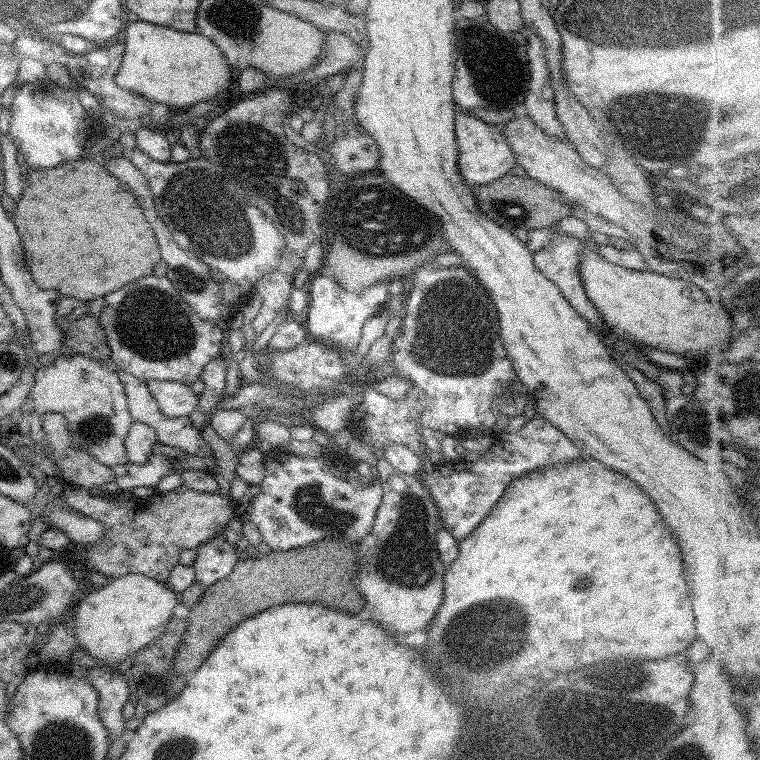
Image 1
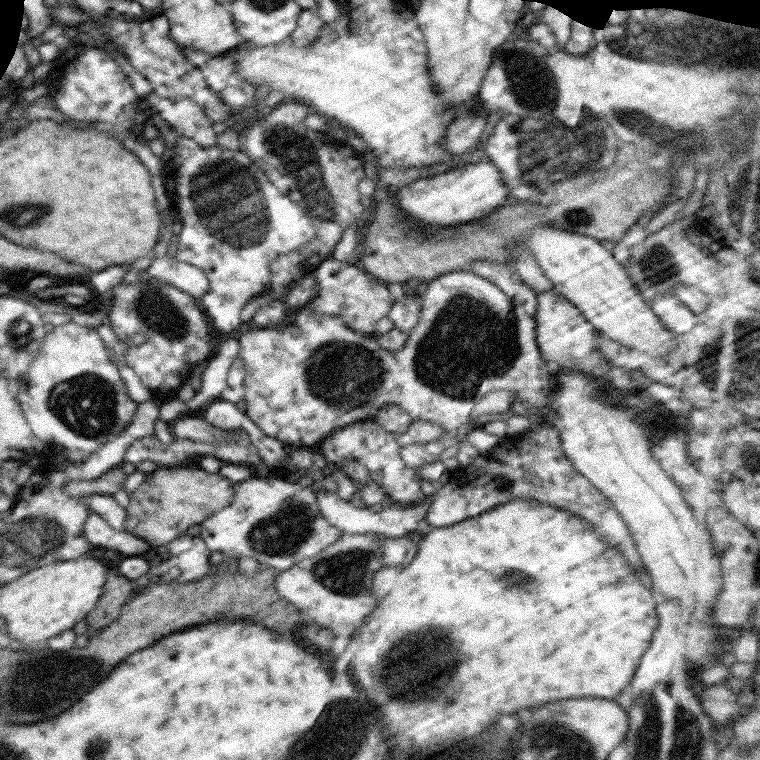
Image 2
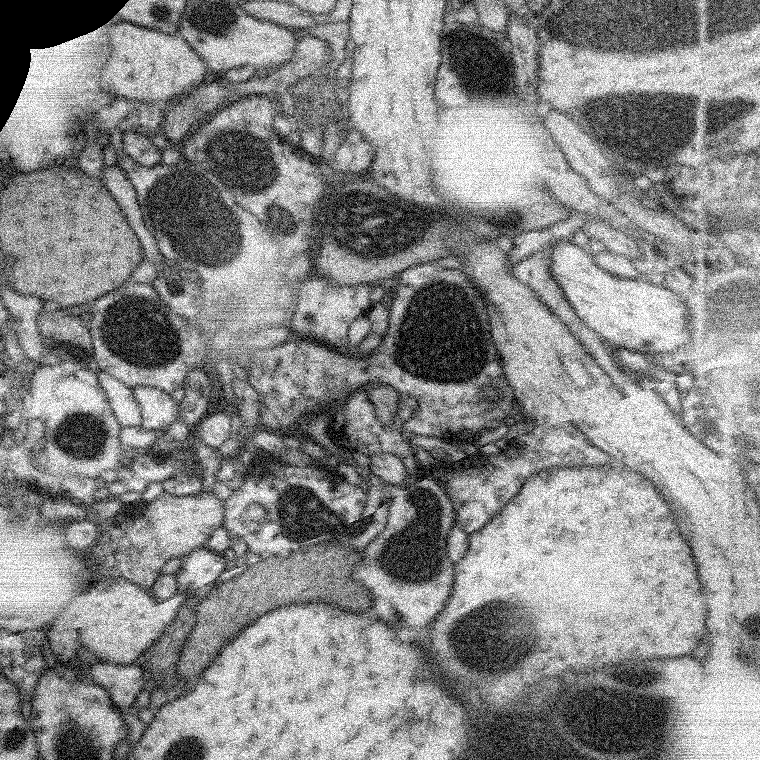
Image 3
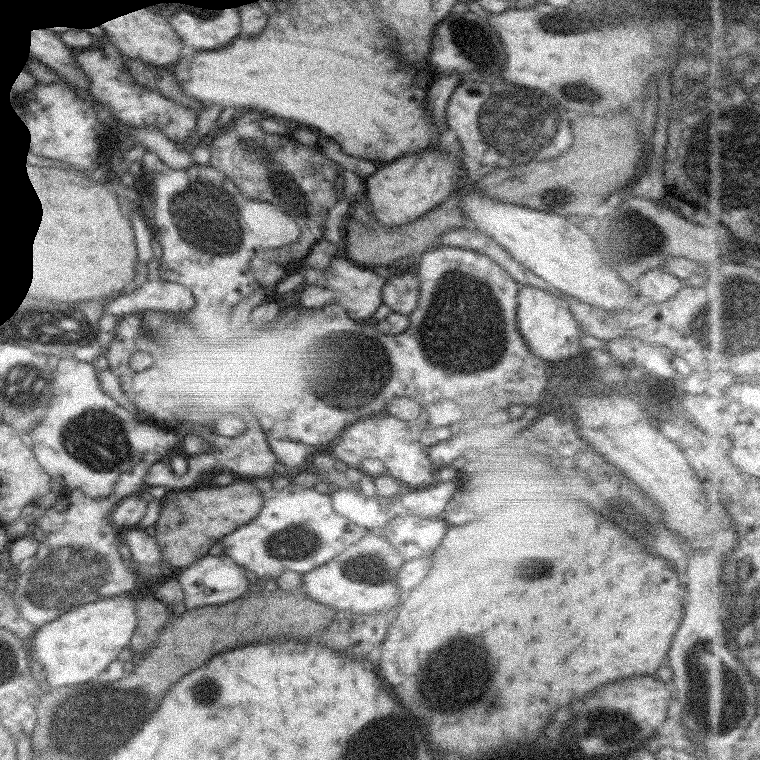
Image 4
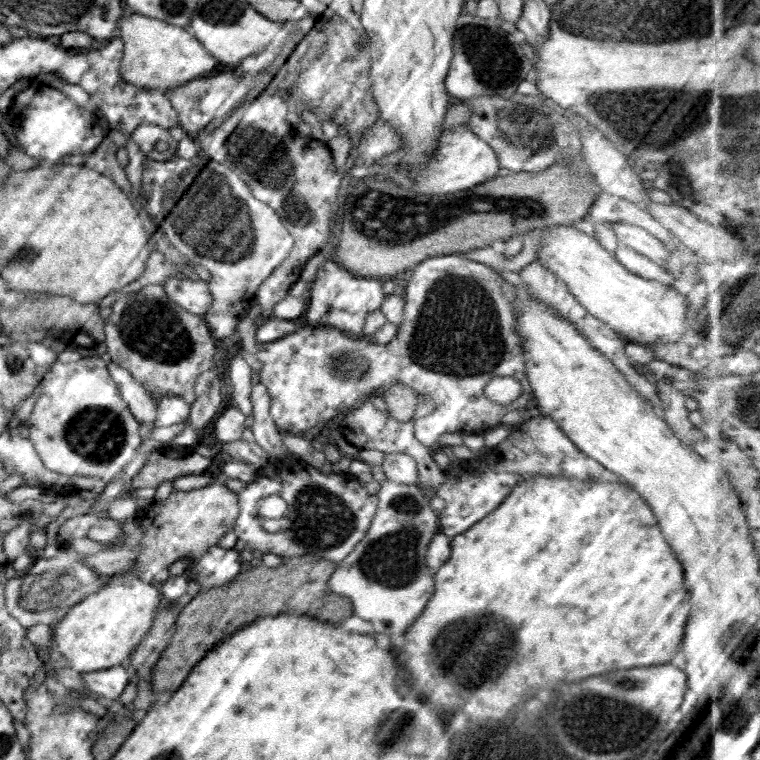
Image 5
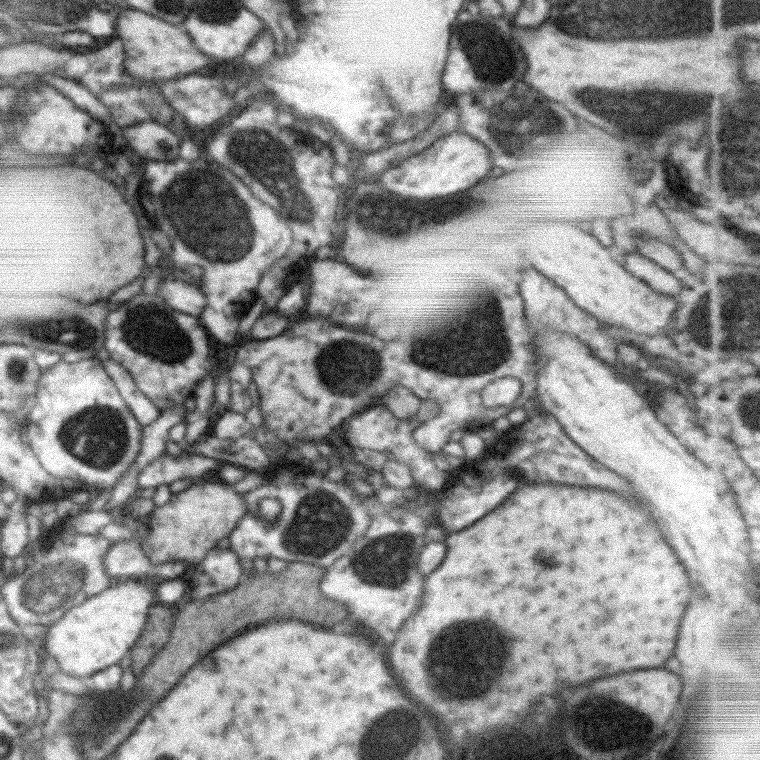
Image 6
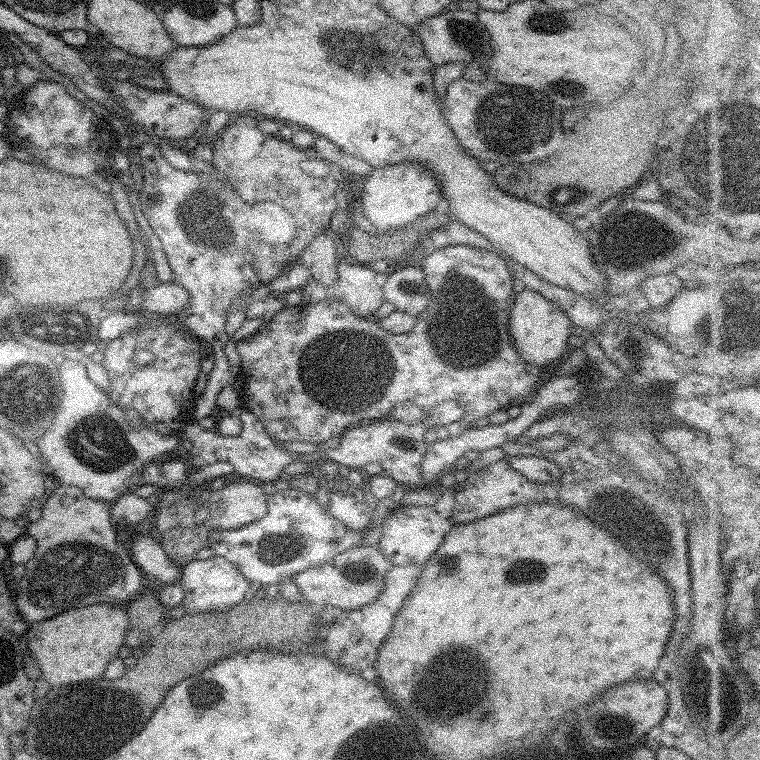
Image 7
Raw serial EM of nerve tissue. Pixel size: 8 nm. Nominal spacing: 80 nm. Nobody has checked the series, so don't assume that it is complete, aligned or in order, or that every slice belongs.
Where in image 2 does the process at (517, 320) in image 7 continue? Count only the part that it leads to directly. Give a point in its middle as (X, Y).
(565, 341)

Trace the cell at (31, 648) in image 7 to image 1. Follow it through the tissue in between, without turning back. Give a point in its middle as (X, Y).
(119, 620)

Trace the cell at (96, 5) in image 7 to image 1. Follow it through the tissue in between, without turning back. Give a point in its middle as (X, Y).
(175, 69)

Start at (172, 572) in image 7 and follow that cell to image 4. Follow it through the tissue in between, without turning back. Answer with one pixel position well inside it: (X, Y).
(144, 550)

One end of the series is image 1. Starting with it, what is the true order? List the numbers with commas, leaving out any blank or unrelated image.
1, 3, 5, 6, 2, 4, 7

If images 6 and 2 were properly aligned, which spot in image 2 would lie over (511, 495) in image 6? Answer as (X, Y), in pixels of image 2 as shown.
(497, 503)

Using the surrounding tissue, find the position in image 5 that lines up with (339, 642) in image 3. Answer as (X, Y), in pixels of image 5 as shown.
(325, 647)

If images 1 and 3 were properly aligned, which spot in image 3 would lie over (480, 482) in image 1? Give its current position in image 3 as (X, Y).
(494, 477)

